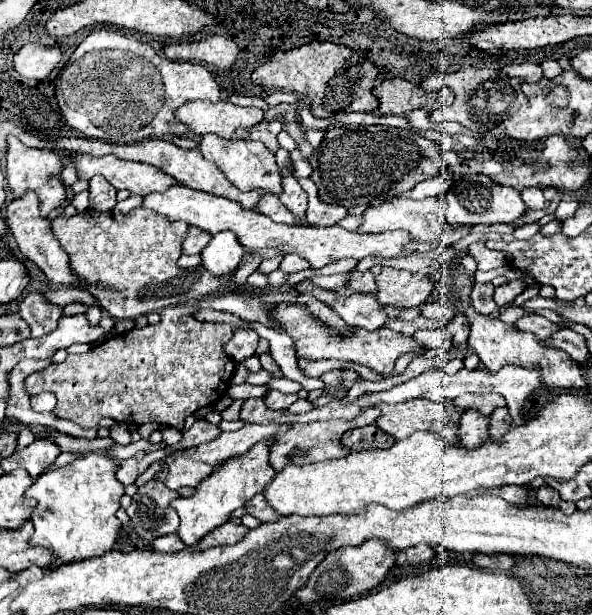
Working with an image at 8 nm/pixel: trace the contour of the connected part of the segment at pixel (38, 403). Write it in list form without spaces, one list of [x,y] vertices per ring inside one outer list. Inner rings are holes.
[[[49,391],[33,395],[31,397],[31,407],[33,407],[33,411],[39,411],[39,413],[53,413],[53,409],[55,409],[55,395],[49,393]]]

